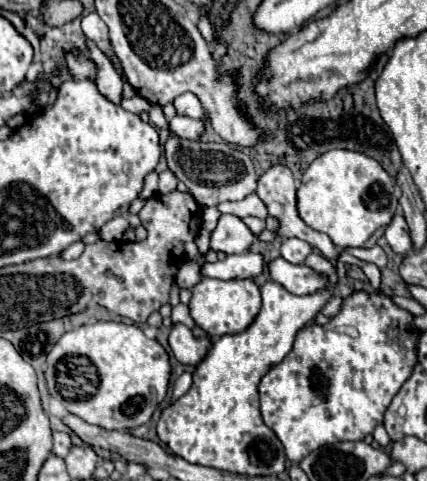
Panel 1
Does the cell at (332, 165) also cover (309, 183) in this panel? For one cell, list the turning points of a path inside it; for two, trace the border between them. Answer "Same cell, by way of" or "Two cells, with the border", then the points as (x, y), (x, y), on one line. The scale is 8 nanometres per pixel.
Same cell, by way of (312, 184)

